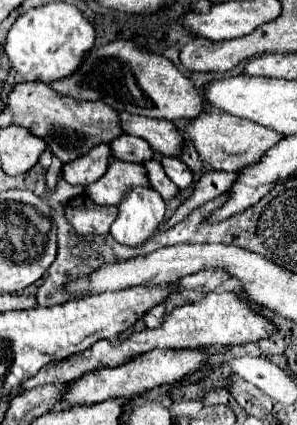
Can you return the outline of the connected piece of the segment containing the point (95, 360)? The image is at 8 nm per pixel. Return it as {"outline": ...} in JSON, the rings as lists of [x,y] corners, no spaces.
{"outline":[[[208,292],[200,302],[186,304],[180,308],[174,308],[172,312],[164,314],[162,326],[158,328],[144,328],[140,332],[130,334],[126,340],[112,342],[112,340],[98,340],[90,350],[84,350],[82,354],[74,354],[58,364],[44,366],[38,370],[36,376],[26,380],[22,384],[22,390],[32,390],[36,386],[46,386],[46,384],[68,384],[72,380],[78,380],[82,374],[96,370],[98,366],[116,366],[120,362],[126,362],[134,358],[136,354],[150,352],[156,348],[174,348],[174,350],[184,350],[184,348],[206,348],[206,346],[232,346],[232,344],[246,344],[246,342],[256,342],[266,338],[268,334],[274,332],[274,326],[250,310],[246,302],[236,298],[232,292]]]}

